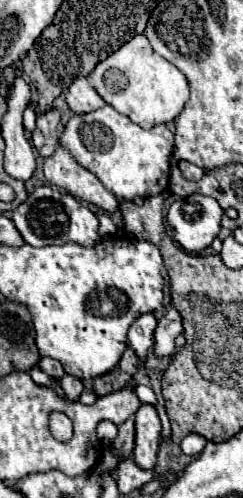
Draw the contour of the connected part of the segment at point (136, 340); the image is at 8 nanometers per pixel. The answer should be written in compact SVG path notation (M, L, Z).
M152 313L140 315L136 323L128 331L128 345L134 349L136 357L144 363L148 355L152 353L154 347L154 329L156 329L156 319Z

